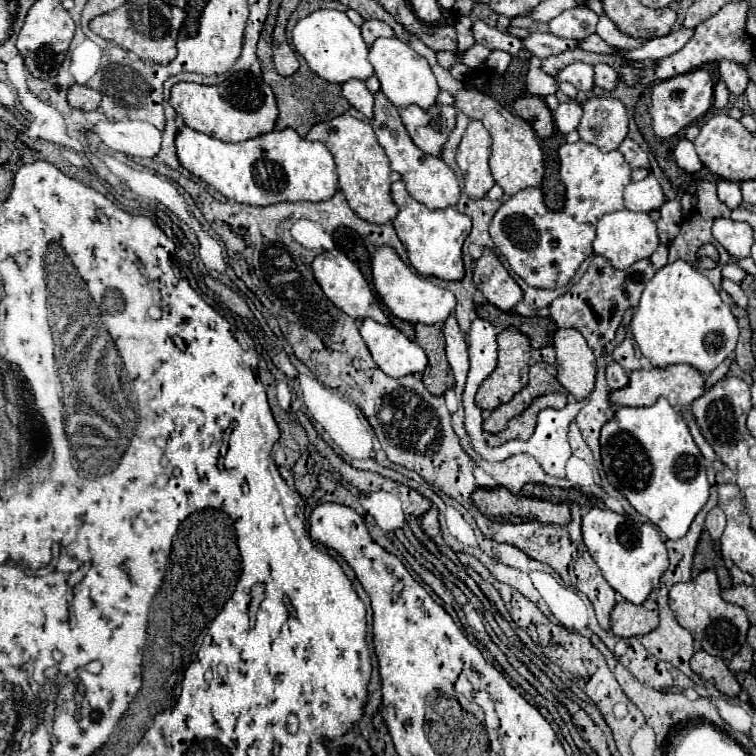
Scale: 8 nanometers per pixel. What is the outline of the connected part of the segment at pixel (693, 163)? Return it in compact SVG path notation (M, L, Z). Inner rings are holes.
M679 140L679 144L677 144L677 148L675 148L675 160L677 160L677 164L683 168L683 170L687 170L687 172L697 172L699 168L701 168L701 160L699 160L699 156L697 156L697 152L695 152L695 148L693 148L693 142L689 142L689 140Z

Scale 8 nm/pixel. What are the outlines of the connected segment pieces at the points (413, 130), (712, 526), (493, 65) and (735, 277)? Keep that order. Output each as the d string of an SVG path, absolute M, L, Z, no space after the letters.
M415 104L399 110L401 120L411 136L411 140L431 156L439 156L443 150L443 144L447 142L447 136L451 134L451 128L455 128L455 106L443 106L433 104L431 108L423 110Z
M713 508L705 518L705 528L713 540L719 540L725 530L725 514L721 508Z
M495 50L495 52L491 52L491 56L487 58L487 66L491 68L491 70L495 70L495 72L499 72L499 74L503 74L505 70L507 70L507 66L509 66L509 62L511 62L511 54L507 54L507 52L499 52L499 50Z
M729 262L725 268L723 268L723 278L729 278L737 284L743 282L743 276L747 276L747 272L743 268L739 268L735 262Z

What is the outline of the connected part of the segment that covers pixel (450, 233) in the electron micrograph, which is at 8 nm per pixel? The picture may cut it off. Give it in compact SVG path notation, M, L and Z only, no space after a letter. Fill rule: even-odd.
M399 180L391 186L391 196L399 206L399 214L393 218L393 226L397 230L399 240L409 252L411 266L423 276L437 276L443 280L461 280L465 274L461 246L471 232L471 218L461 214L455 208L429 210L425 204L411 198L405 190L405 184Z

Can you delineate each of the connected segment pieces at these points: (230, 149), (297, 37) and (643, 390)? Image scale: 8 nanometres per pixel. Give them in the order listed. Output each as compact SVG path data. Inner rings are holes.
M189 126L177 132L177 158L185 170L201 178L225 198L251 206L277 202L321 202L337 192L337 170L331 152L321 142L309 142L295 130L271 130L245 142L221 142Z
M315 10L305 16L293 28L293 46L307 60L309 68L329 82L347 82L351 78L367 80L373 74L373 66L367 60L369 46L361 38L359 26L355 26L345 12L339 10Z
M679 364L669 368L643 368L629 374L629 384L619 390L609 392L609 400L617 406L651 406L657 398L667 398L671 406L683 406L687 408L693 400L697 400L701 394L705 394L705 378L701 372L697 372L691 366Z

